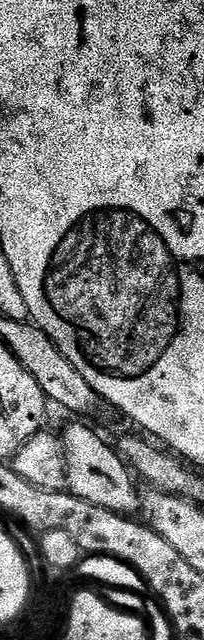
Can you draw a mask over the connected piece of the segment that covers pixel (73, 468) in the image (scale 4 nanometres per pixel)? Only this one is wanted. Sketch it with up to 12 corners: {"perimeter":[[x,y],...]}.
{"perimeter":[[89,423],[61,429],[66,486],[133,517],[140,488],[122,453]]}

